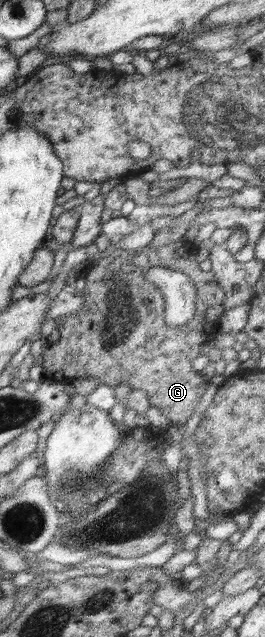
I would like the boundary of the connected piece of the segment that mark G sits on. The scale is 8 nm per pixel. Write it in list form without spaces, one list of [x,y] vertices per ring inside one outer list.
[[[178,240],[176,242],[171,242],[167,245],[160,246],[156,249],[150,249],[149,245],[143,248],[138,248],[136,250],[116,250],[110,256],[106,258],[102,258],[100,262],[92,267],[92,269],[88,269],[88,273],[85,276],[85,287],[82,291],[82,303],[84,306],[80,310],[78,310],[73,315],[68,315],[65,317],[61,317],[56,319],[56,325],[58,331],[60,331],[60,339],[56,341],[54,344],[50,344],[47,346],[46,351],[43,353],[44,361],[42,361],[42,368],[44,368],[44,376],[48,380],[54,380],[57,382],[63,382],[64,384],[71,382],[72,380],[88,380],[88,378],[96,378],[99,381],[99,385],[106,384],[113,387],[120,385],[121,382],[128,383],[131,389],[142,389],[142,391],[146,391],[148,393],[148,401],[150,401],[151,405],[160,409],[162,415],[167,417],[167,419],[172,423],[172,426],[180,425],[185,426],[190,419],[190,416],[195,412],[196,407],[201,399],[202,395],[204,395],[204,391],[209,382],[208,379],[204,378],[200,372],[196,372],[192,367],[192,361],[200,355],[202,350],[202,345],[205,343],[211,342],[215,339],[215,335],[218,333],[217,324],[210,323],[206,320],[206,316],[204,319],[204,315],[196,315],[196,317],[192,318],[192,321],[184,326],[168,326],[164,323],[165,319],[165,299],[164,295],[162,295],[162,291],[154,284],[148,282],[148,280],[143,276],[143,273],[150,269],[150,267],[156,266],[164,266],[169,267],[170,269],[176,271],[183,271],[187,273],[189,276],[191,275],[212,275],[210,271],[203,271],[197,260],[197,252],[199,248],[197,247],[195,242],[189,242]]]

